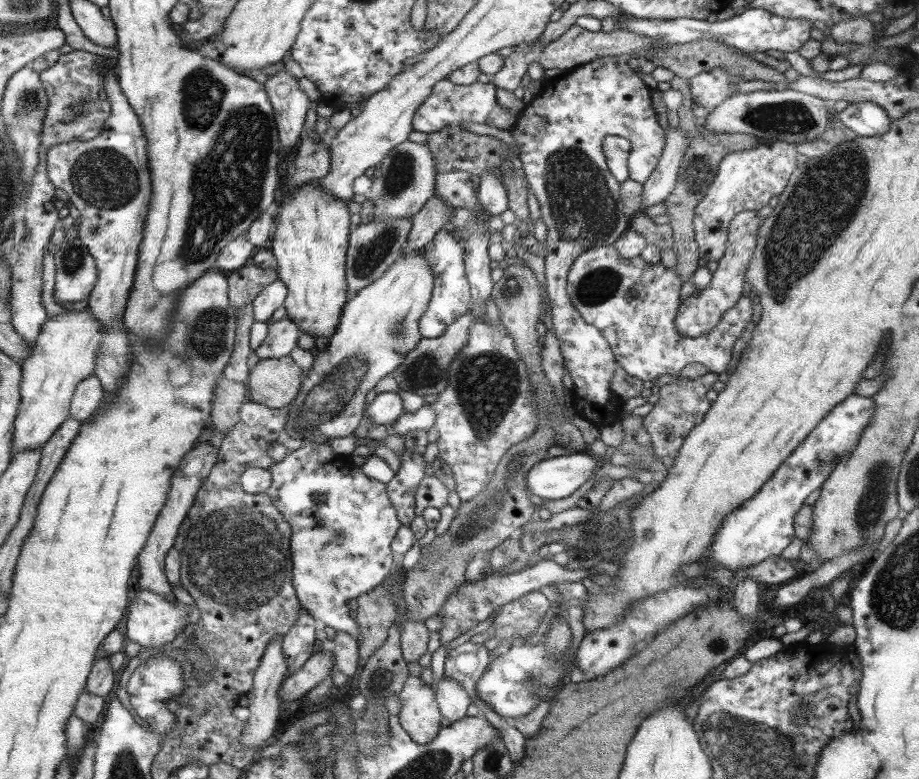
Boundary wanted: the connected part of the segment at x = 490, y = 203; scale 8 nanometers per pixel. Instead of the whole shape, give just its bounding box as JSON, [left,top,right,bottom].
[478,169,510,216]

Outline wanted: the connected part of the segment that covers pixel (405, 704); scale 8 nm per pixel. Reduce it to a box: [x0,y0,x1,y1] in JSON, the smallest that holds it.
[398,674,441,746]

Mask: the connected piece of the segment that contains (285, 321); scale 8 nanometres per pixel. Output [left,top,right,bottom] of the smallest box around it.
[255,315,302,359]

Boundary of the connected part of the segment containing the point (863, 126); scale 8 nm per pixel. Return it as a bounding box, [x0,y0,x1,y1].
[837,102,892,137]

